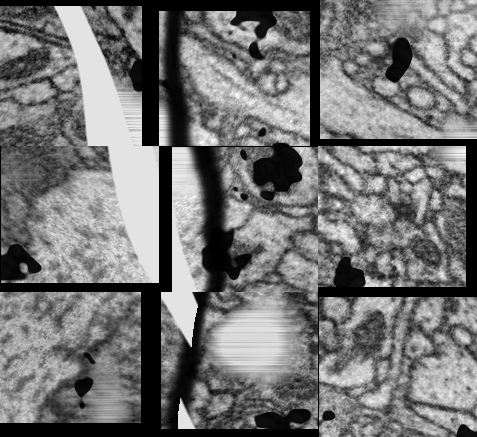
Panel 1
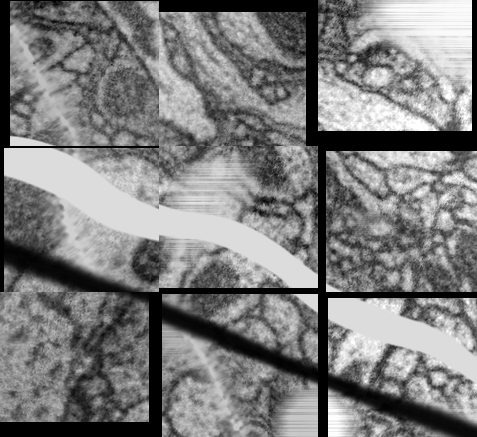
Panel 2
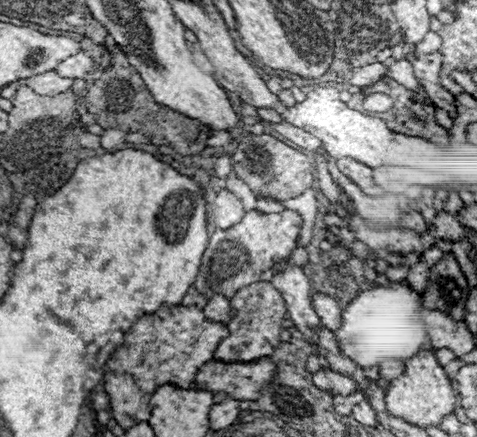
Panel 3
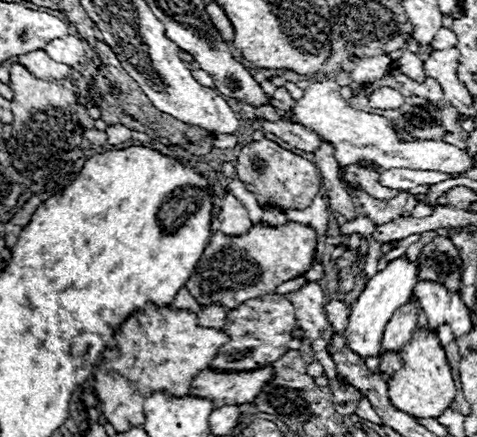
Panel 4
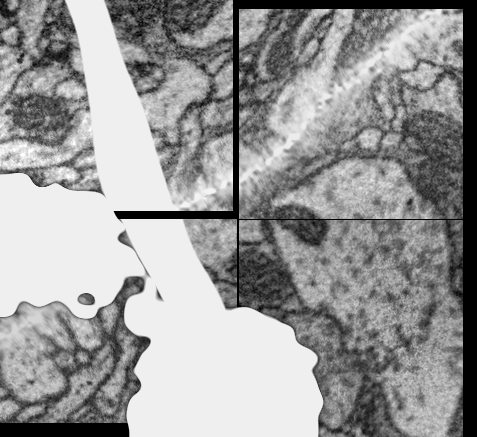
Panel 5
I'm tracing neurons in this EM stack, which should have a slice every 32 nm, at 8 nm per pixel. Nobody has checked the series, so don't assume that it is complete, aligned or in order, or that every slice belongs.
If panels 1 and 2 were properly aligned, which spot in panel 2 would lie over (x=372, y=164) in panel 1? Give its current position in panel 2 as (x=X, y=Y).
(x=385, y=180)

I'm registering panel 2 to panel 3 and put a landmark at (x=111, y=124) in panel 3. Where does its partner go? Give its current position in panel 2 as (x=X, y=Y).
(x=121, y=123)

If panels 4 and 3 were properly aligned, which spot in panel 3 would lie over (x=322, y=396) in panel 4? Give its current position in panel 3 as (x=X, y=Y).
(x=321, y=397)

